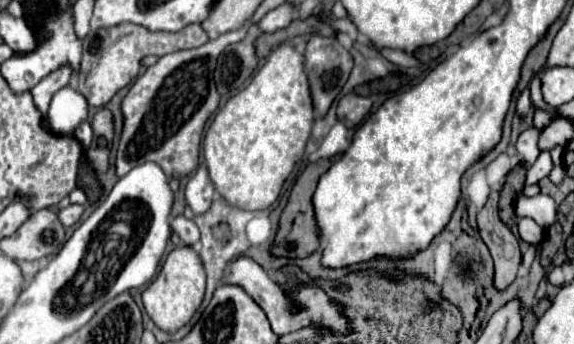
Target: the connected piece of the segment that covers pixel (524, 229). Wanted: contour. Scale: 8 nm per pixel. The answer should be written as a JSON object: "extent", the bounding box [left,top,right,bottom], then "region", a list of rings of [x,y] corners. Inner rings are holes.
{"extent":[518,218,544,246],"region":[[[520,218],[518,220],[518,234],[524,242],[528,242],[530,246],[534,244],[540,244],[542,238],[544,238],[544,232],[542,228],[532,220],[532,218]]]}

